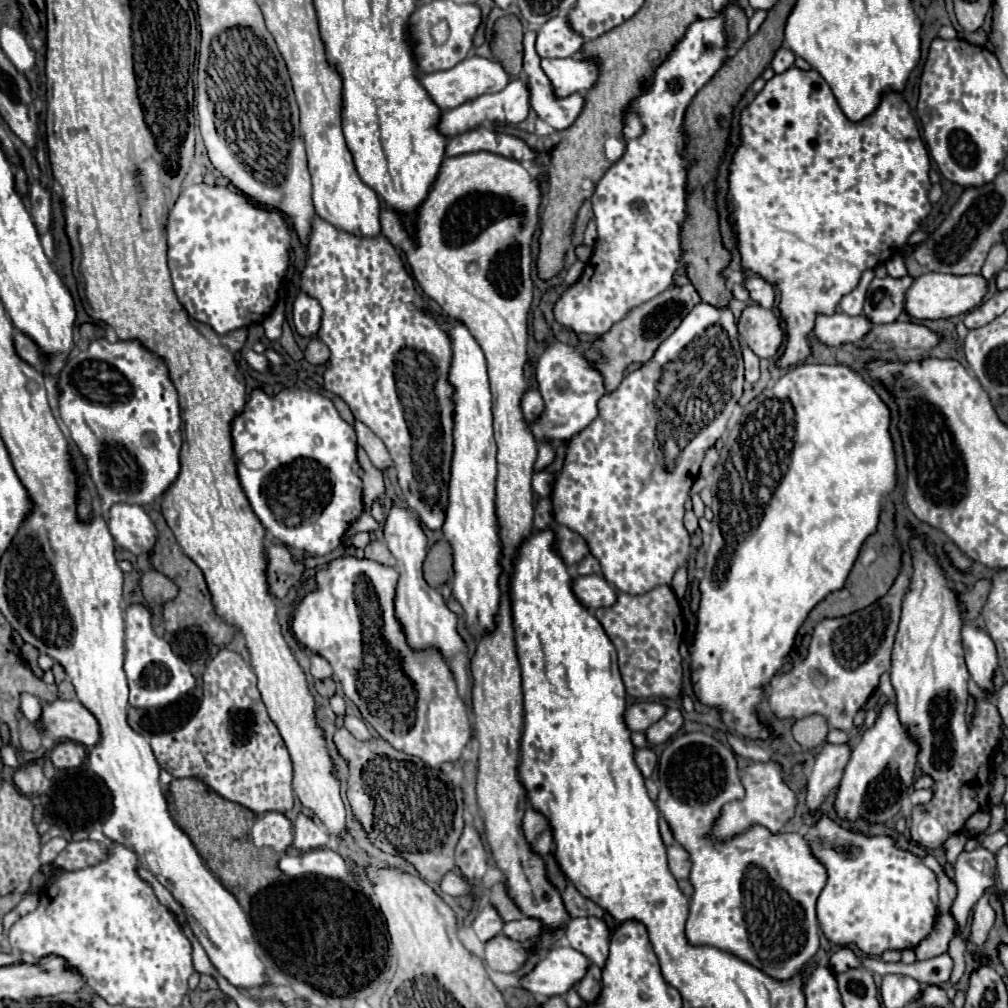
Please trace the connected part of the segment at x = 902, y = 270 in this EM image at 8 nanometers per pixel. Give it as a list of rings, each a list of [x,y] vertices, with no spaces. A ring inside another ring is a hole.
[[[892,256],[892,258],[886,262],[886,268],[888,268],[888,274],[894,276],[894,278],[902,278],[904,274],[908,274],[902,256]]]

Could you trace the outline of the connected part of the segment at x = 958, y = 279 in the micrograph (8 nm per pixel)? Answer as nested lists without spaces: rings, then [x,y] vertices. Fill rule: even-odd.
[[[928,272],[914,280],[904,296],[904,310],[912,318],[918,320],[938,320],[938,318],[952,318],[970,312],[976,308],[986,294],[986,280],[982,276],[952,276],[952,274],[938,274]]]

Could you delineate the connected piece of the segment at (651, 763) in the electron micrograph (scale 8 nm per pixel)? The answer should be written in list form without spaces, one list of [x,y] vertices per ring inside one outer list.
[[[642,748],[642,750],[636,750],[634,758],[636,758],[636,766],[644,774],[644,778],[650,778],[652,772],[654,772],[654,768],[656,768],[656,764],[658,764],[656,754],[652,750],[648,750],[648,748]]]

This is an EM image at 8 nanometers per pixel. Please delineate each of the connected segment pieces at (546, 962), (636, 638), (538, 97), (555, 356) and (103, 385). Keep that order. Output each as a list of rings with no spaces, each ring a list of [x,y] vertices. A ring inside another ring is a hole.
[[[554,948],[542,958],[520,984],[534,996],[564,996],[588,972],[590,960],[572,948]]]
[[[658,586],[642,596],[618,594],[616,606],[596,610],[596,618],[616,646],[626,692],[636,700],[678,698],[682,688],[680,642],[686,628],[678,598],[670,586]]]
[[[524,34],[524,72],[528,74],[528,88],[532,90],[532,108],[536,114],[556,130],[566,130],[574,124],[582,112],[586,100],[582,94],[572,94],[572,98],[554,98],[552,86],[540,68],[540,56],[534,48],[536,34]]]
[[[554,342],[536,362],[536,380],[544,398],[544,414],[530,428],[536,440],[568,440],[580,434],[600,414],[598,400],[606,394],[602,372],[590,362],[584,352],[562,342]]]
[[[100,338],[86,352],[74,352],[68,358],[68,366],[58,378],[58,388],[60,418],[72,442],[88,458],[88,472],[100,496],[102,512],[116,502],[144,506],[160,498],[176,480],[182,446],[178,394],[168,378],[166,364],[134,340],[110,344]],[[108,442],[124,446],[134,456],[142,478],[138,484],[124,484],[126,490],[106,490],[116,486],[110,484],[106,468],[100,464],[100,448]]]

